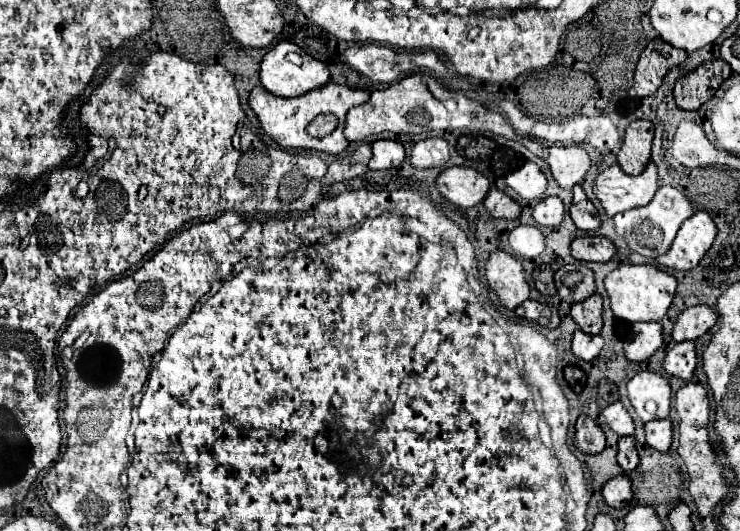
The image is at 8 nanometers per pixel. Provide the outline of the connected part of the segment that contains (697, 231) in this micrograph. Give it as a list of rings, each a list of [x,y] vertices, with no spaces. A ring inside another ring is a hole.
[[[695,212],[687,222],[683,222],[679,238],[675,238],[671,250],[667,250],[665,256],[659,256],[657,262],[667,268],[691,270],[707,254],[715,242],[715,236],[717,226],[711,216],[707,212]]]

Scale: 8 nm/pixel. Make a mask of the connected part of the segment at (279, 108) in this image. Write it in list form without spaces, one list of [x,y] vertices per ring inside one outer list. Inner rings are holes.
[[[329,82],[321,88],[315,88],[307,94],[301,94],[301,96],[295,96],[295,98],[279,98],[279,96],[273,96],[271,92],[263,90],[263,86],[255,86],[251,90],[251,96],[249,96],[249,104],[251,108],[255,110],[263,130],[273,138],[277,140],[283,148],[303,148],[303,150],[319,150],[319,152],[327,152],[327,154],[341,154],[349,142],[343,134],[343,128],[345,128],[345,114],[349,112],[349,108],[357,106],[357,104],[365,104],[369,100],[369,92],[367,90],[361,90],[361,88],[349,88],[349,86],[341,86],[341,84],[335,84],[335,82]],[[327,112],[333,112],[337,114],[339,118],[339,128],[335,128],[335,132],[331,132],[329,136],[325,138],[313,138],[307,134],[307,124],[319,116],[319,114],[327,114]]]

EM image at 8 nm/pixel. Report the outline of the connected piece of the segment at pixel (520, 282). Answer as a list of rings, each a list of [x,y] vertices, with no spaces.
[[[497,250],[485,264],[485,276],[489,286],[497,292],[501,302],[515,310],[529,298],[529,284],[525,280],[523,264],[505,250]]]

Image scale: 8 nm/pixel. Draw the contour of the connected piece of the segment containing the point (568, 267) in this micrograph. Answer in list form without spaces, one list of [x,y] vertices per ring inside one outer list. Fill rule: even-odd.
[[[583,262],[565,264],[555,272],[555,286],[565,302],[583,302],[595,294],[595,274]]]

